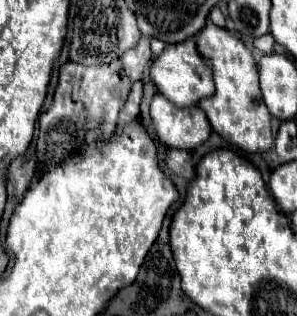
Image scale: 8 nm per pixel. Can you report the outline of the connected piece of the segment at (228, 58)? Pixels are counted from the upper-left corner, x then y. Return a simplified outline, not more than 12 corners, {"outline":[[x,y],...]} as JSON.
{"outline":[[207,19],[195,37],[215,93],[197,105],[247,153],[273,145],[247,45]]}

